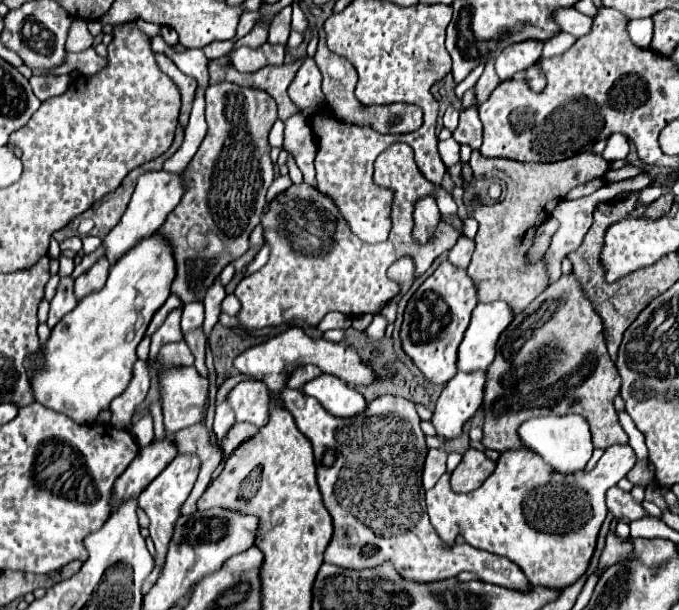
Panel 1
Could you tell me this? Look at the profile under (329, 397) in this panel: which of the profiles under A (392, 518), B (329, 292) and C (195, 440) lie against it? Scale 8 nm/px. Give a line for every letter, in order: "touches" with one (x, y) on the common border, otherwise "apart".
A: touches (329, 411)
B: apart
C: apart

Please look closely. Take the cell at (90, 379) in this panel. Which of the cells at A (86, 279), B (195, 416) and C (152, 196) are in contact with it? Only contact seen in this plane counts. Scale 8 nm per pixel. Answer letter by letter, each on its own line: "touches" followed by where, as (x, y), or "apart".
A: touches (101, 287)
B: apart
C: touches (134, 245)

